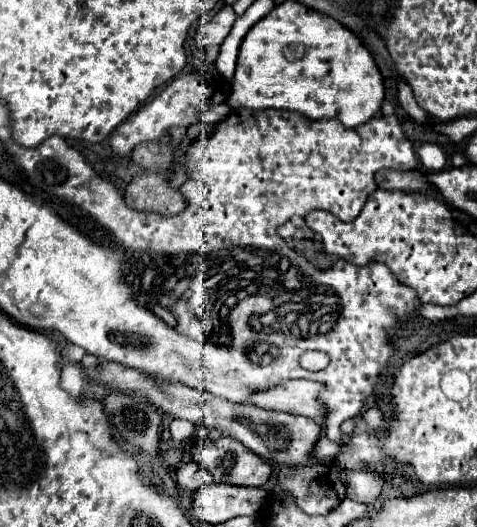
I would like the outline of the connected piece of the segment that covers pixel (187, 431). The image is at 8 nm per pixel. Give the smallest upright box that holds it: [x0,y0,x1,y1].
[169,419,195,441]

